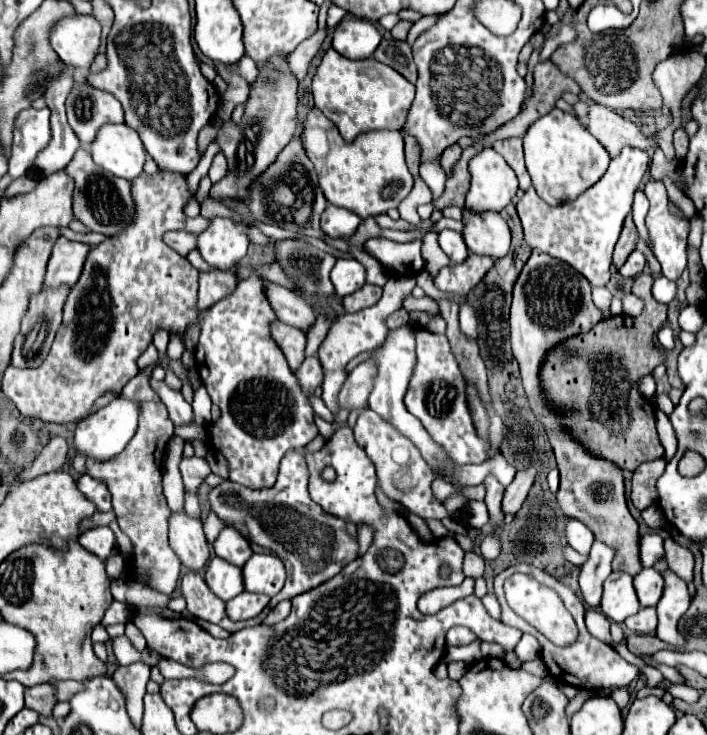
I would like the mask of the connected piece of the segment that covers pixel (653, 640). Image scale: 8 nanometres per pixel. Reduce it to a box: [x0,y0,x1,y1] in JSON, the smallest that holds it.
[626,636,668,656]

